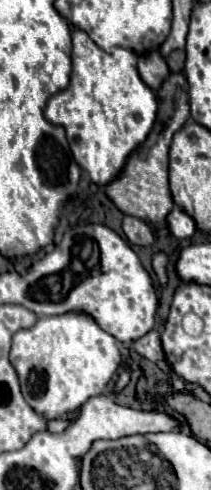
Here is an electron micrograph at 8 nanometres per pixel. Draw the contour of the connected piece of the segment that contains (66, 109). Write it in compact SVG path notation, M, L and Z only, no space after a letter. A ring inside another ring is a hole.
M83 30L73 32L73 50L71 50L73 70L71 70L71 84L61 90L59 94L53 94L45 108L45 118L51 124L59 124L65 128L71 154L75 162L89 174L91 182L97 186L111 184L127 164L129 154L147 138L153 122L156 120L157 99L151 92L151 88L141 80L137 72L137 56L135 52L127 48L115 48L113 54L107 54L101 50Z

